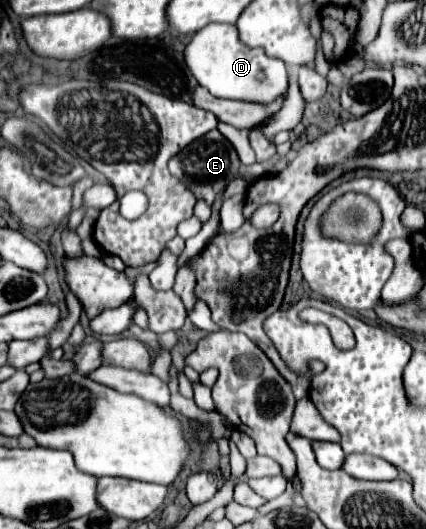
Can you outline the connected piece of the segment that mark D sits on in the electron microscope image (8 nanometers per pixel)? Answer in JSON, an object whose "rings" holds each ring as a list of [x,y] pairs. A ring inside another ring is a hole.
{"rings":[[[211,23],[197,31],[185,47],[185,63],[199,85],[221,99],[269,105],[275,99],[285,97],[289,89],[285,63],[281,59],[267,57],[263,49],[253,49],[241,43],[237,27],[229,23]]]}

